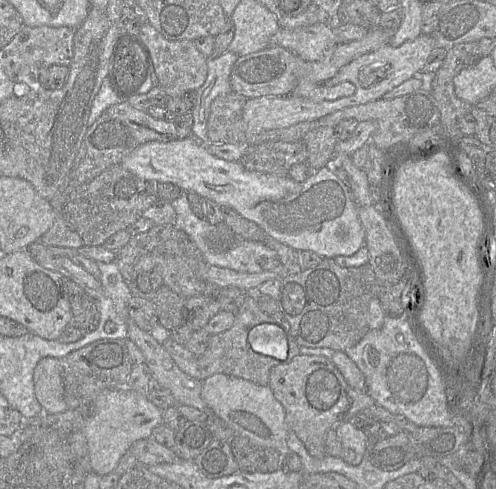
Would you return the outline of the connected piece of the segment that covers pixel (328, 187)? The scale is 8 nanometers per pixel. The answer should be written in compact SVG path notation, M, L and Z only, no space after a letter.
M187 137L140 145L120 163L139 178L172 183L184 192L195 192L222 208L231 208L256 223L265 233L296 251L311 251L324 258L352 256L365 243L365 230L350 189L326 166L312 171L303 182L289 176L246 170L239 161L213 156L205 144Z

